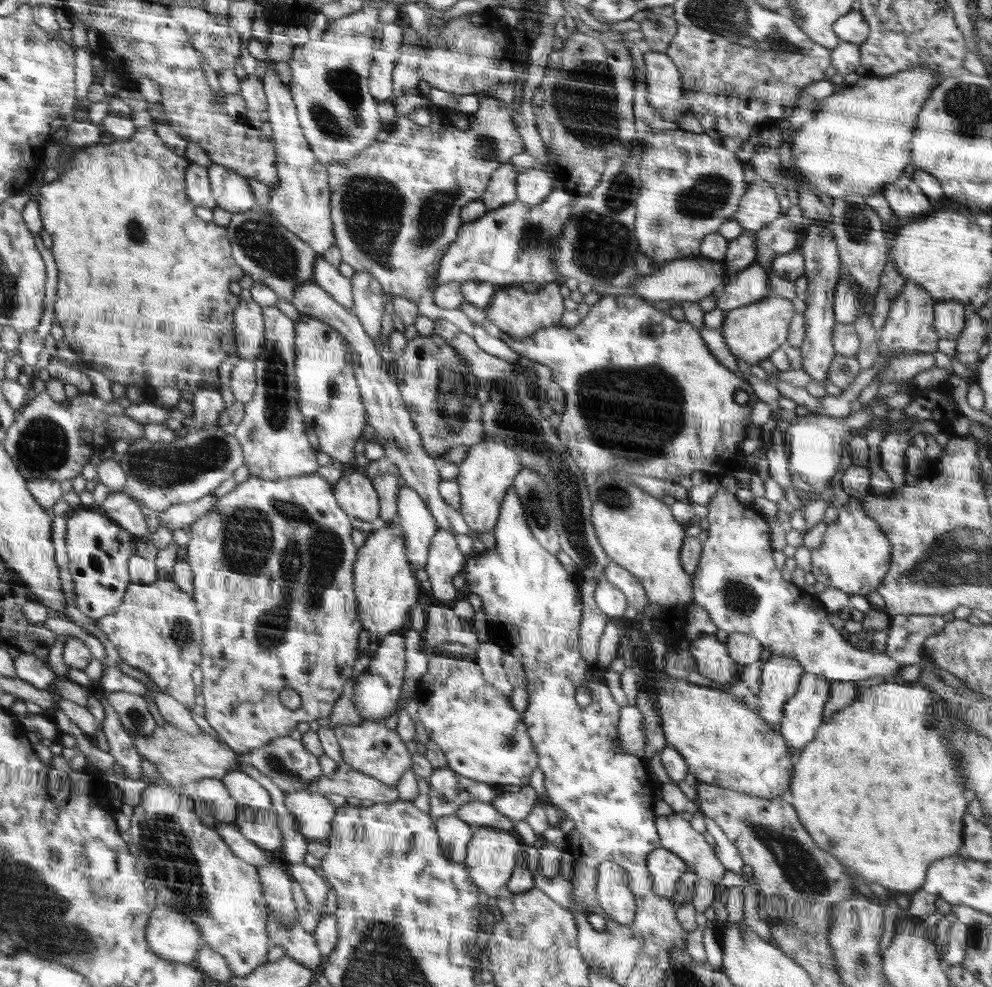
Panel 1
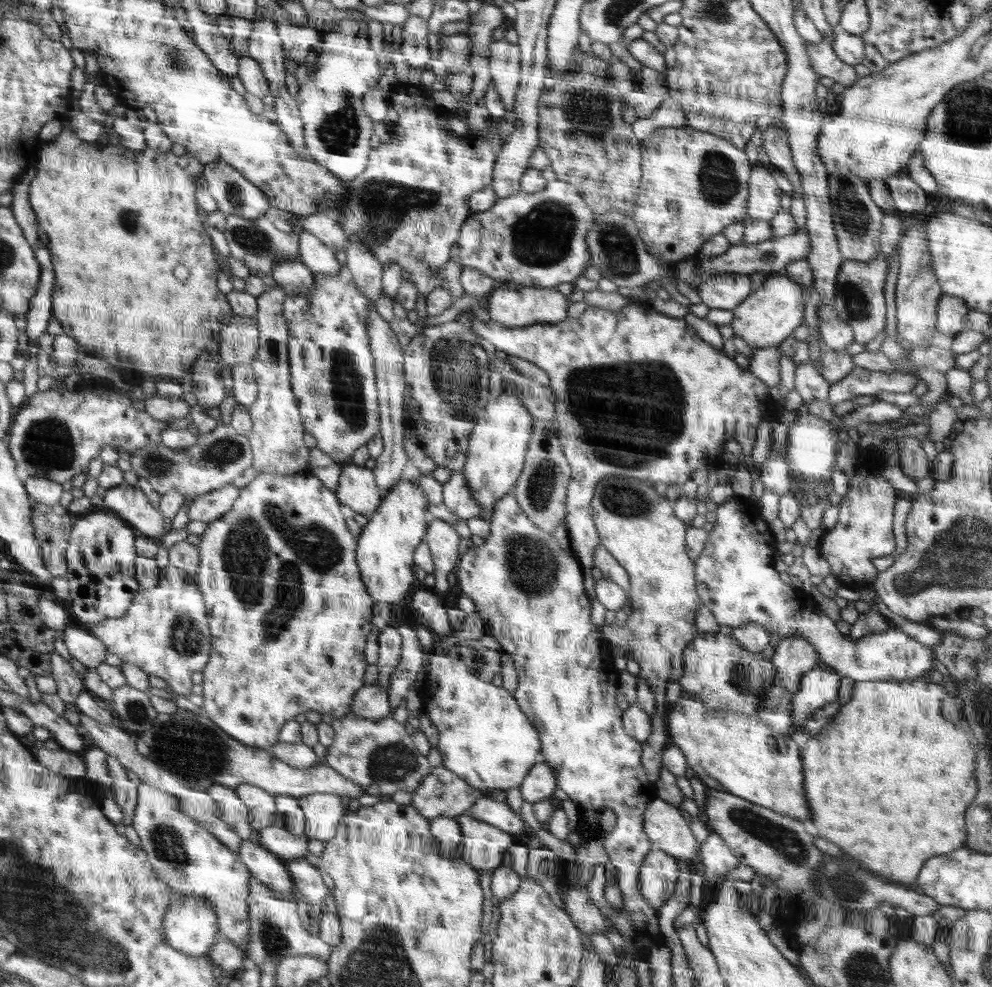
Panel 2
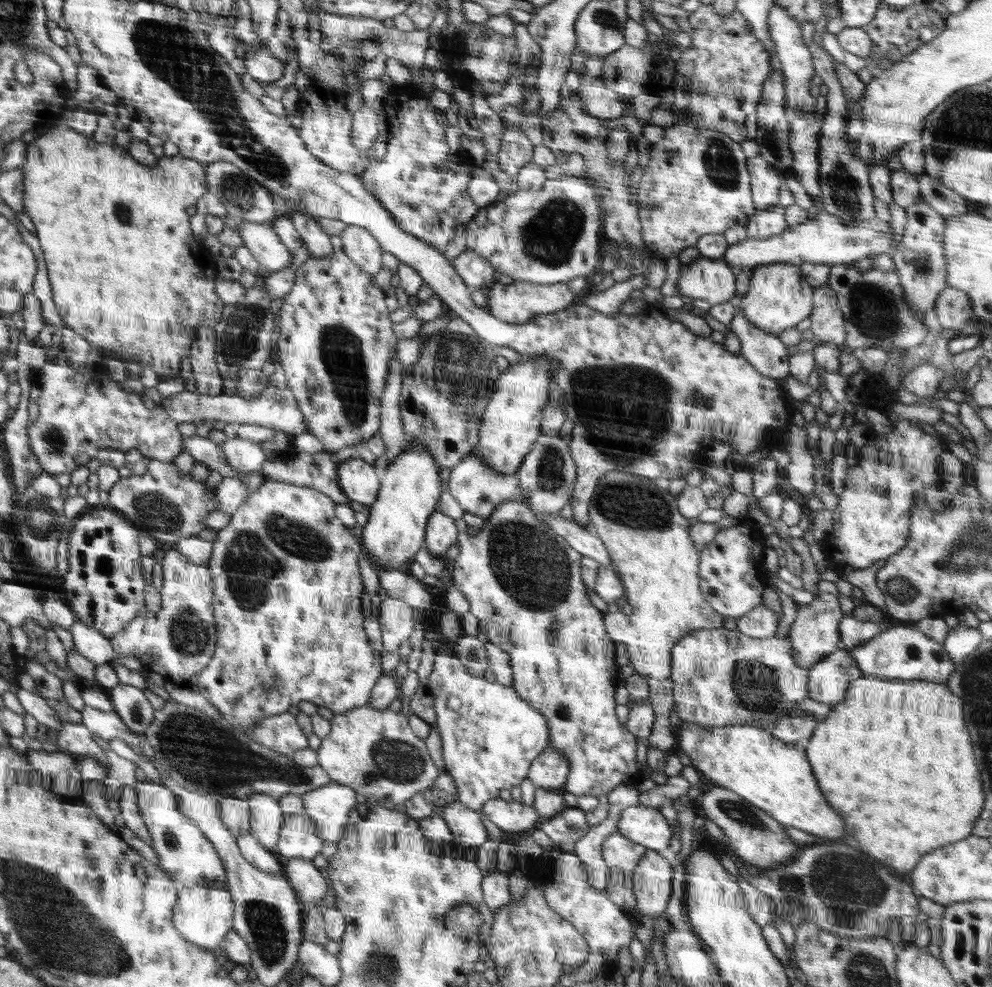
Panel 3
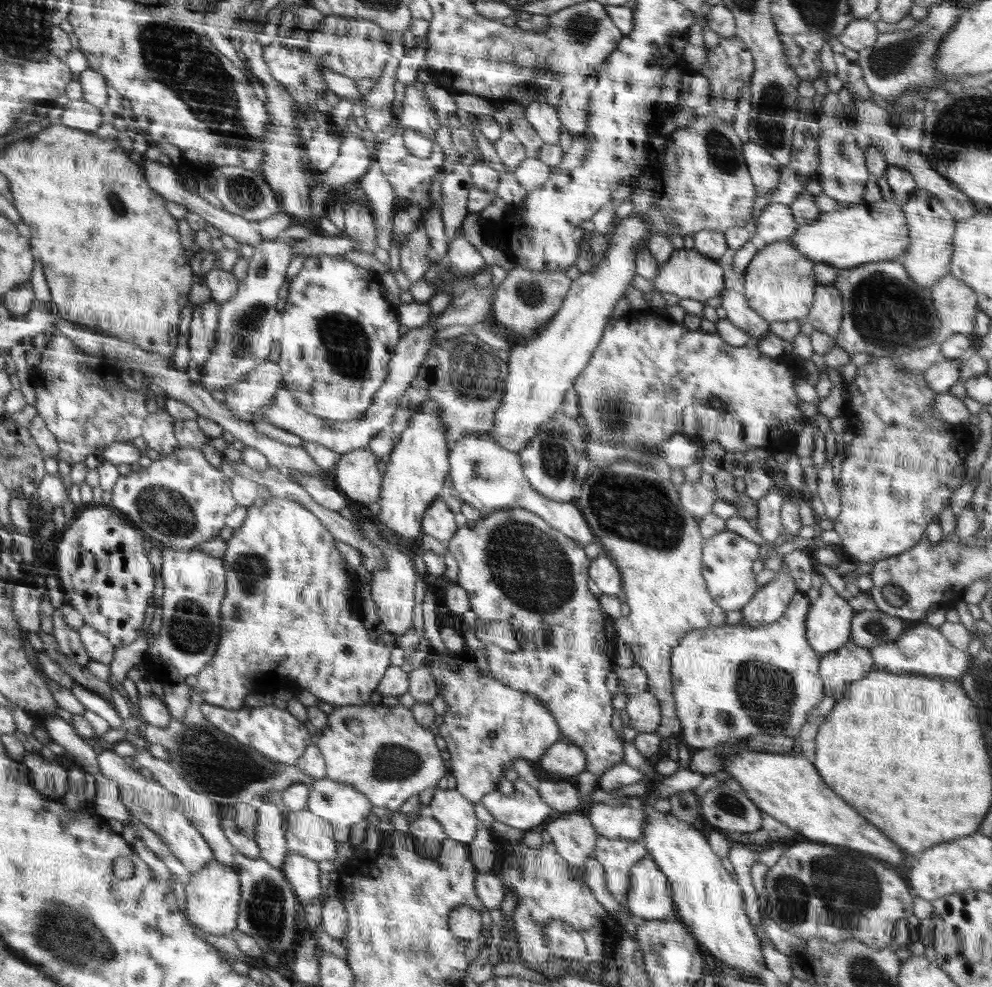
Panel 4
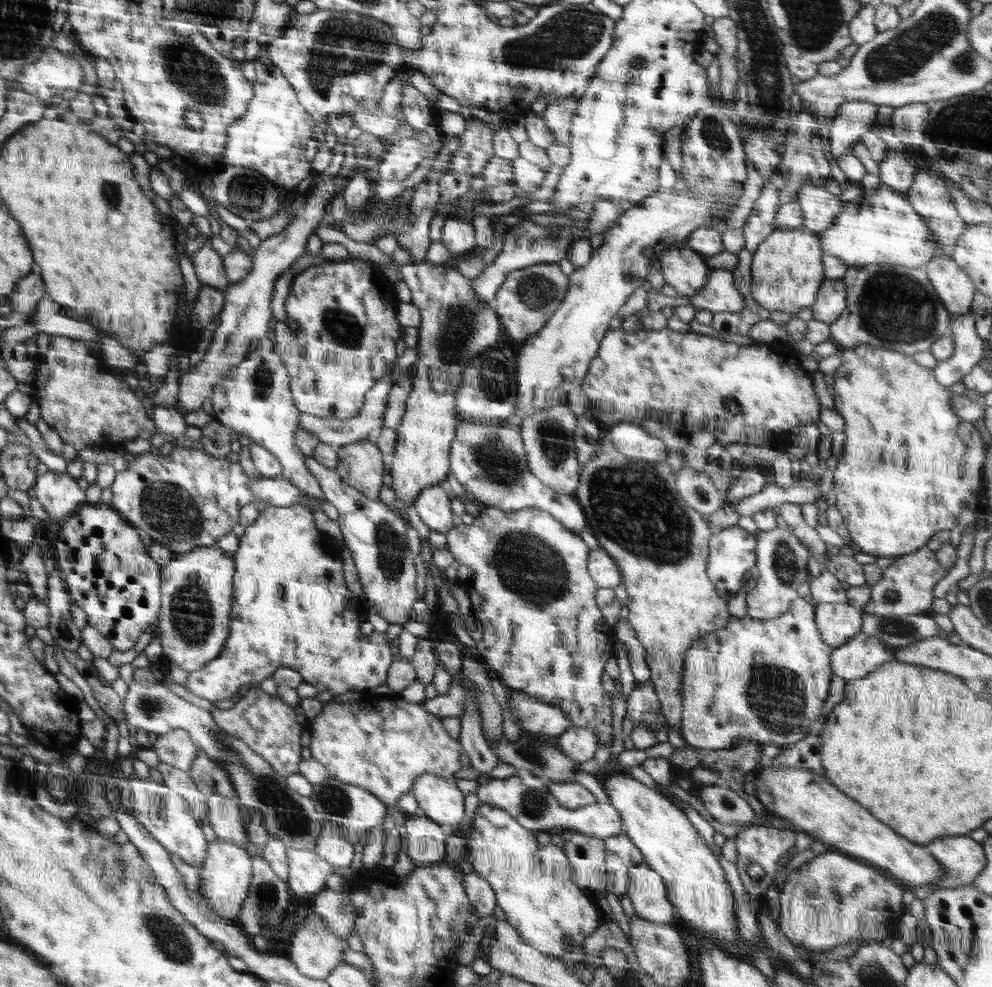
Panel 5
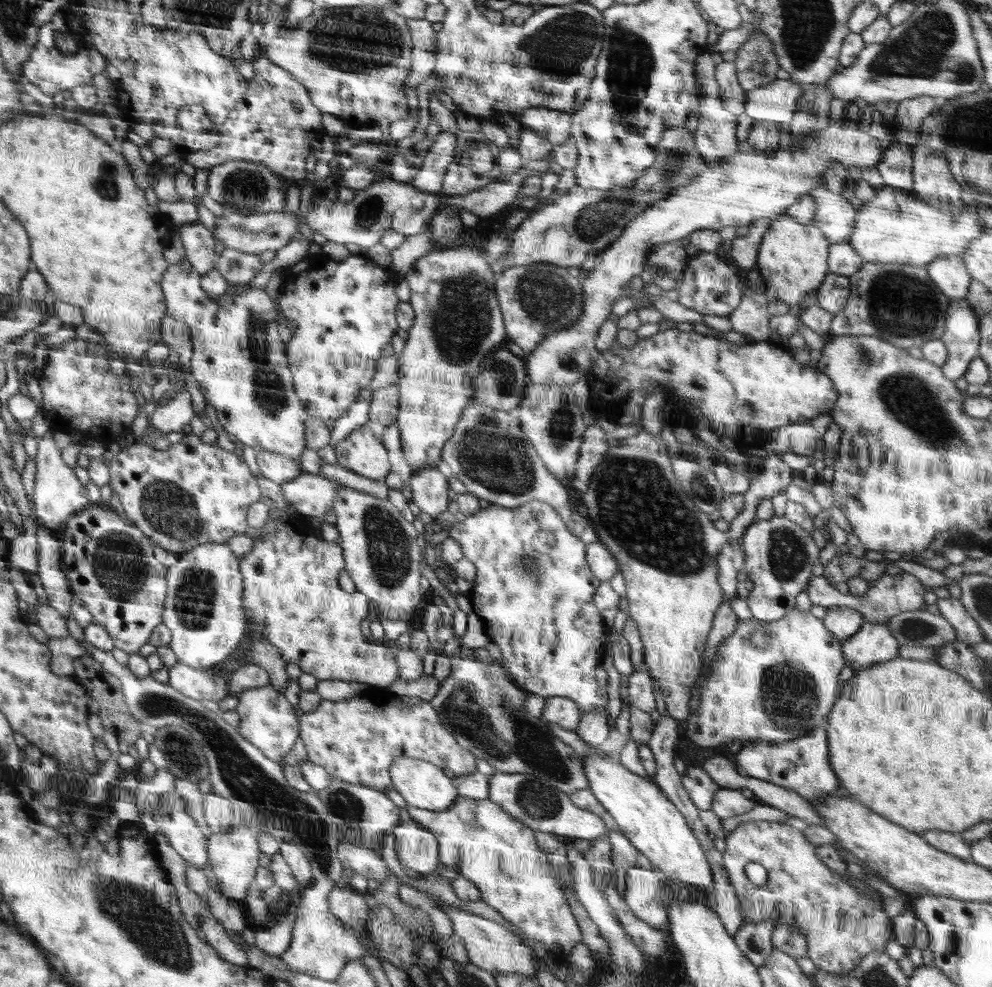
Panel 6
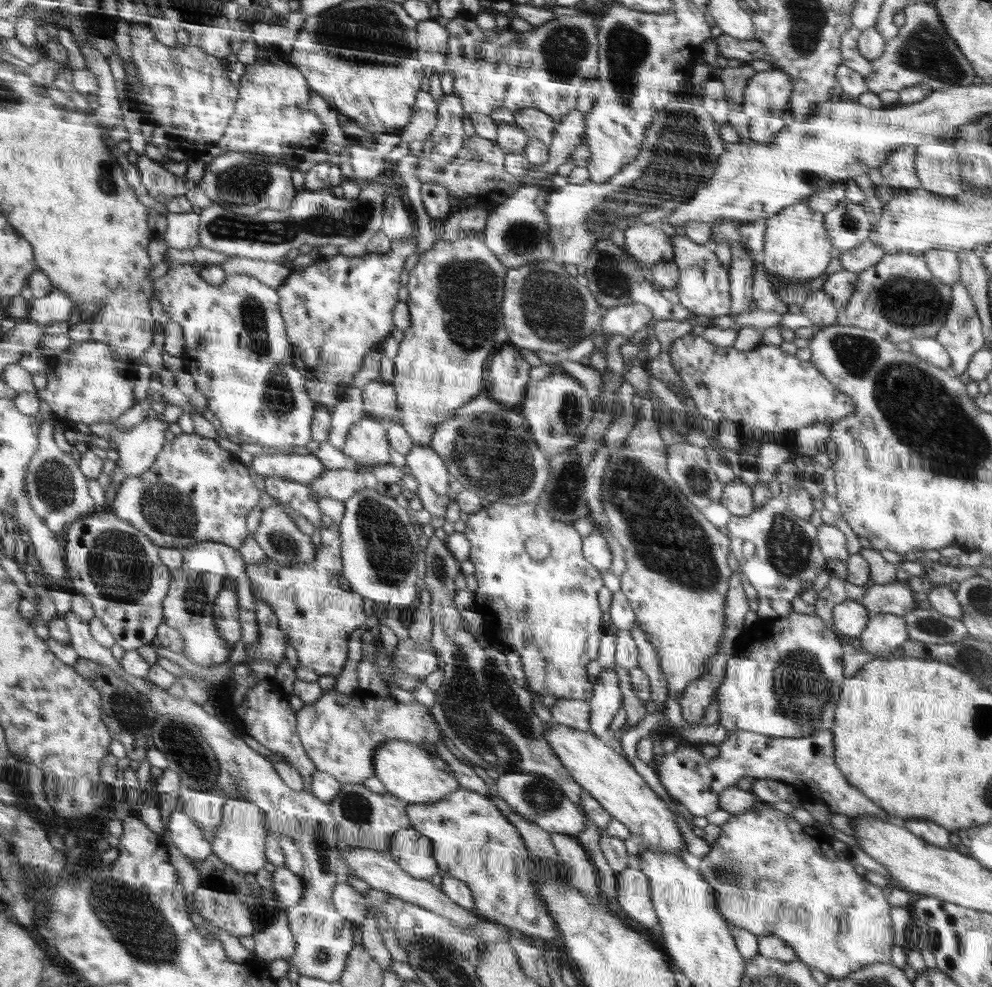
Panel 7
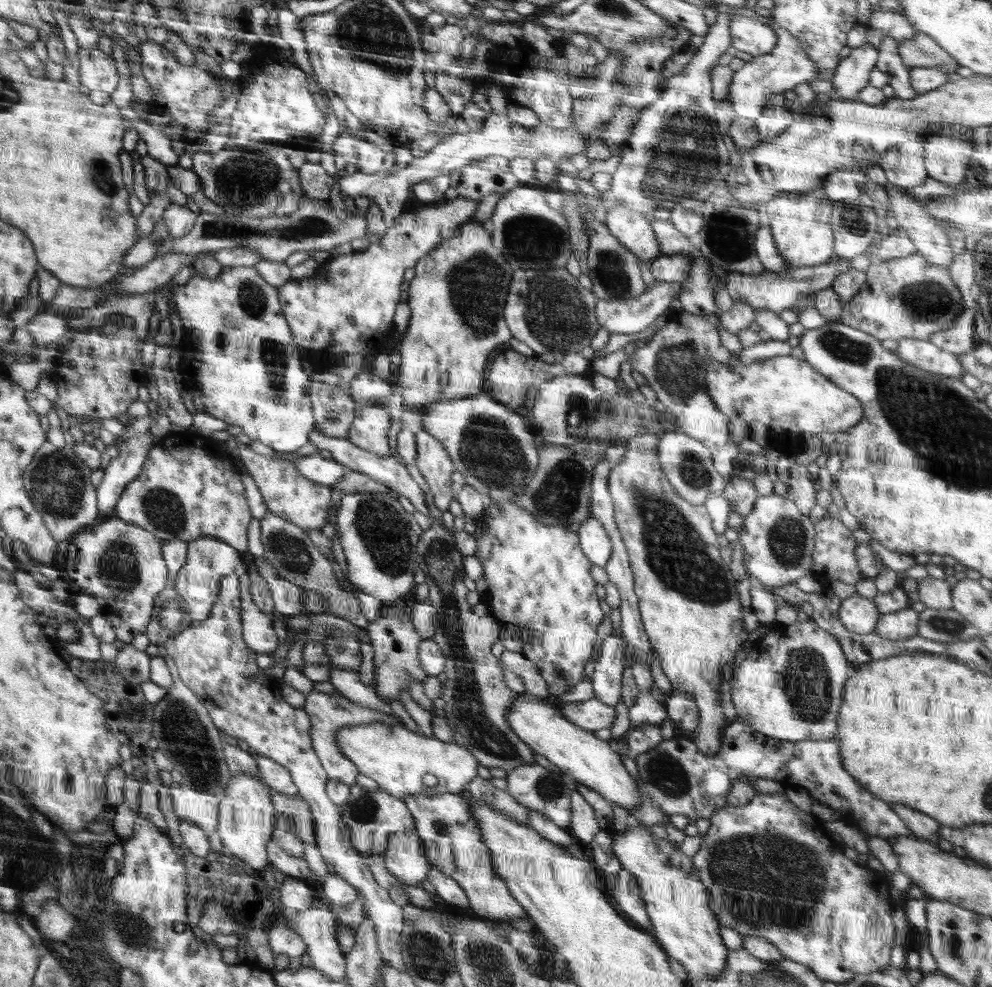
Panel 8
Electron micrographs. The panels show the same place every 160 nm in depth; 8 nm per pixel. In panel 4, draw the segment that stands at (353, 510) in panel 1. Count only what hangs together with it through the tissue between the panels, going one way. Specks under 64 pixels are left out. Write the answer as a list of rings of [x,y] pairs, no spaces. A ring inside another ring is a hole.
[[[368,448],[351,450],[338,457],[331,471],[334,487],[365,506],[377,504],[381,499],[380,480],[383,478],[374,455]]]

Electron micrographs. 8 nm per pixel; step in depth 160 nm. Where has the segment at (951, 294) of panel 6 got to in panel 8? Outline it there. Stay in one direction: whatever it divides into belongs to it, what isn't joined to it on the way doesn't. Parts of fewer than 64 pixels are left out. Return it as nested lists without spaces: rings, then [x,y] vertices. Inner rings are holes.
[[[886,182],[883,187],[886,189],[886,194],[890,199],[891,211],[888,216],[894,215],[894,220],[896,219],[899,230],[904,231],[911,239],[916,247],[917,253],[921,254],[931,265],[949,268],[955,254],[950,246],[947,234],[940,230],[940,226],[934,220],[934,216],[930,216],[926,212],[925,207],[916,198],[912,198],[910,194],[906,194],[901,187],[892,185],[890,182]]]

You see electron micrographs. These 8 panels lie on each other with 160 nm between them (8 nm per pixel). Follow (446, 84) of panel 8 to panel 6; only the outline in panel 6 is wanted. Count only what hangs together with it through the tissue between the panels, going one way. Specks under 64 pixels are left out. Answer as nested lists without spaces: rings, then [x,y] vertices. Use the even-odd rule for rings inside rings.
[[[440,131],[431,144],[423,167],[418,176],[410,182],[416,190],[432,195],[440,194],[442,182],[448,166],[453,162],[456,151],[457,136],[450,131]]]

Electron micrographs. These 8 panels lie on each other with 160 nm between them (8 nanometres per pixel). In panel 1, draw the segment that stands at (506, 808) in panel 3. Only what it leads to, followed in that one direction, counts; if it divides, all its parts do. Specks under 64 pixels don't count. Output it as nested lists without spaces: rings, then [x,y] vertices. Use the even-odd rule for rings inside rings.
[[[470,801],[463,804],[455,815],[474,827],[492,827],[505,831],[513,827],[513,822],[504,816],[492,802]]]

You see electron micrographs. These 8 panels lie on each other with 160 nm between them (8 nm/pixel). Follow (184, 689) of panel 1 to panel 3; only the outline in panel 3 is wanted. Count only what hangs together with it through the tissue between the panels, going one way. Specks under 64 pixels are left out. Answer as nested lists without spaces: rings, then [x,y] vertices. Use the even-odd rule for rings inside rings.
[[[179,550],[160,553],[163,586],[160,590],[161,609],[158,613],[143,610],[122,633],[110,636],[117,656],[132,656],[148,671],[160,674],[178,685],[182,680],[199,674],[210,663],[217,644],[217,624],[213,613],[212,573],[208,567],[189,561]]]

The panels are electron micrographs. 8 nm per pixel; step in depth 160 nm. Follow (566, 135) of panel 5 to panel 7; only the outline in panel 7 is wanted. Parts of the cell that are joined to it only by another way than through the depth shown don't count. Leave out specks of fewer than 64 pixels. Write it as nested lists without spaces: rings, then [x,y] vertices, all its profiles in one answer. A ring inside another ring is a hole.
[[[526,108],[513,112],[513,115],[514,124],[523,128],[528,137],[541,140],[547,145],[551,144],[557,124],[545,112]]]

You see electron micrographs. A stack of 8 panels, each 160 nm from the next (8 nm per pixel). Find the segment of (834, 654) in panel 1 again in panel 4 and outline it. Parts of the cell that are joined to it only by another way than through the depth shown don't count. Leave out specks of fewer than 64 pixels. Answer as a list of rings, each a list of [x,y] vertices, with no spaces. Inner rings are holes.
[[[726,529],[705,541],[702,555],[701,573],[707,584],[709,593],[722,609],[742,610],[750,602],[752,595],[761,587],[756,583],[756,575],[752,571],[754,561],[760,554],[760,545]],[[927,622],[910,628],[898,636],[896,642],[876,646],[870,649],[873,670],[884,670],[890,674],[912,674],[928,676],[932,678],[943,678],[956,681],[968,673],[972,656],[967,650],[958,650],[944,638],[938,627],[929,625]]]

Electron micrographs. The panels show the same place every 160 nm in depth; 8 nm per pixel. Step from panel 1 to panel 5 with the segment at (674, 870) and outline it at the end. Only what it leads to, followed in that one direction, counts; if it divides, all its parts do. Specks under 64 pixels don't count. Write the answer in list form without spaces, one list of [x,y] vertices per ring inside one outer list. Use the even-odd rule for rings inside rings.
[[[646,862],[629,869],[629,887],[626,893],[640,919],[658,924],[673,920],[675,906],[667,899],[667,886]]]

